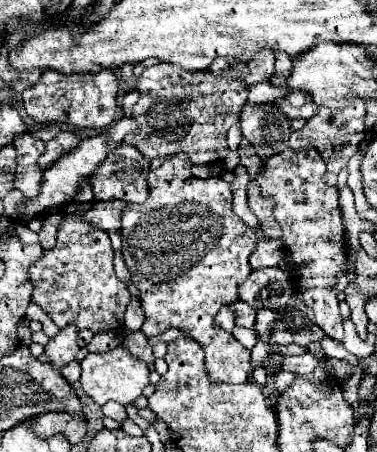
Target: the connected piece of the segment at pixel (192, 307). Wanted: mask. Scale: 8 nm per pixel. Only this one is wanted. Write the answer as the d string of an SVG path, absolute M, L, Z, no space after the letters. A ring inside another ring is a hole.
M192 177L188 185L172 185L172 181L164 181L164 185L150 183L148 199L142 205L126 205L126 209L122 211L120 233L124 241L122 257L132 275L132 281L140 291L140 305L146 313L142 333L154 337L164 333L170 327L180 327L188 331L190 337L204 347L206 361L208 361L208 379L212 383L234 383L234 385L246 383L250 375L248 369L250 351L244 345L240 345L240 341L232 333L214 325L220 307L224 303L238 299L238 285L250 275L248 257L256 247L254 231L244 229L244 223L232 211L230 183L226 183L222 177L208 177L206 181ZM162 211L172 211L172 219L176 223L156 219L156 215L162 217Z

